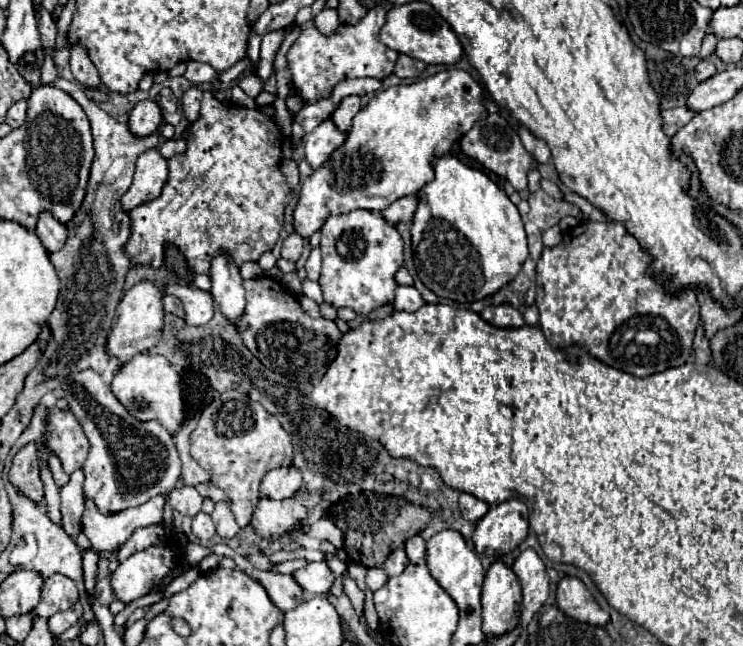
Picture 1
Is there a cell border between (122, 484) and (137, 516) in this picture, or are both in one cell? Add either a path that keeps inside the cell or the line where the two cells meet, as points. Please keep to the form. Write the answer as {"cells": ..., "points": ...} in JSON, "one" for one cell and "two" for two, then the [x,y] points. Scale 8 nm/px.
{"cells":"two","points":[[106,515],[119,514],[121,511],[143,505],[149,499],[154,499],[158,496]]}

